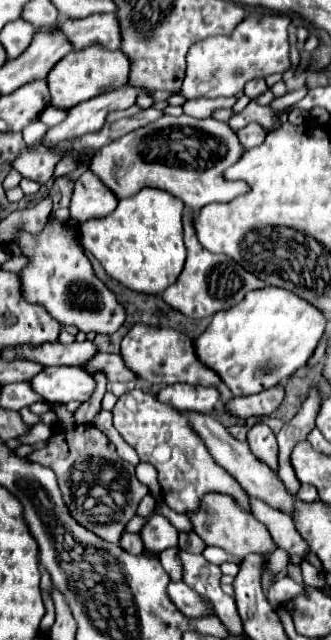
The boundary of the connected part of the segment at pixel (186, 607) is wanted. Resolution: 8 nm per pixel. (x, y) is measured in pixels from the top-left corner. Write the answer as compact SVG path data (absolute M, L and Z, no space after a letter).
M171 582L167 586L167 594L171 596L171 602L179 608L179 612L183 612L183 616L187 616L187 618L199 618L199 616L213 614L209 602L205 598L197 596L197 592L193 592L183 582Z

